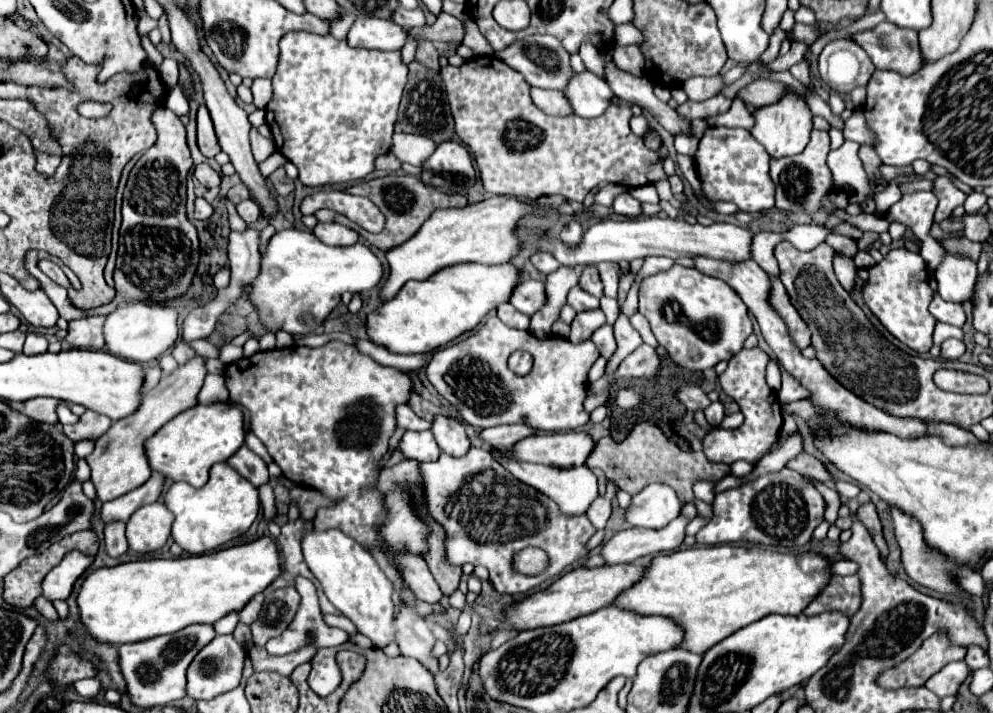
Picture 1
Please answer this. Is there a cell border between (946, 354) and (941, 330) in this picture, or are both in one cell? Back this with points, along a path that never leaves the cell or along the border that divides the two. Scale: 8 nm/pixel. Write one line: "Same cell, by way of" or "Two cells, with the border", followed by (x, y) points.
Two cells, with the border (941, 346), (941, 344), (943, 344), (945, 340), (949, 340), (951, 338), (963, 341)

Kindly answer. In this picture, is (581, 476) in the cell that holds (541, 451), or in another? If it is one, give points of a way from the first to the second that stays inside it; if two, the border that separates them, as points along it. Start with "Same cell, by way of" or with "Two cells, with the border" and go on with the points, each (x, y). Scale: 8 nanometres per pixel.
Two cells, with the border (507, 455), (513, 460), (544, 464), (545, 466), (556, 466), (562, 469), (571, 469), (572, 467), (586, 464)

